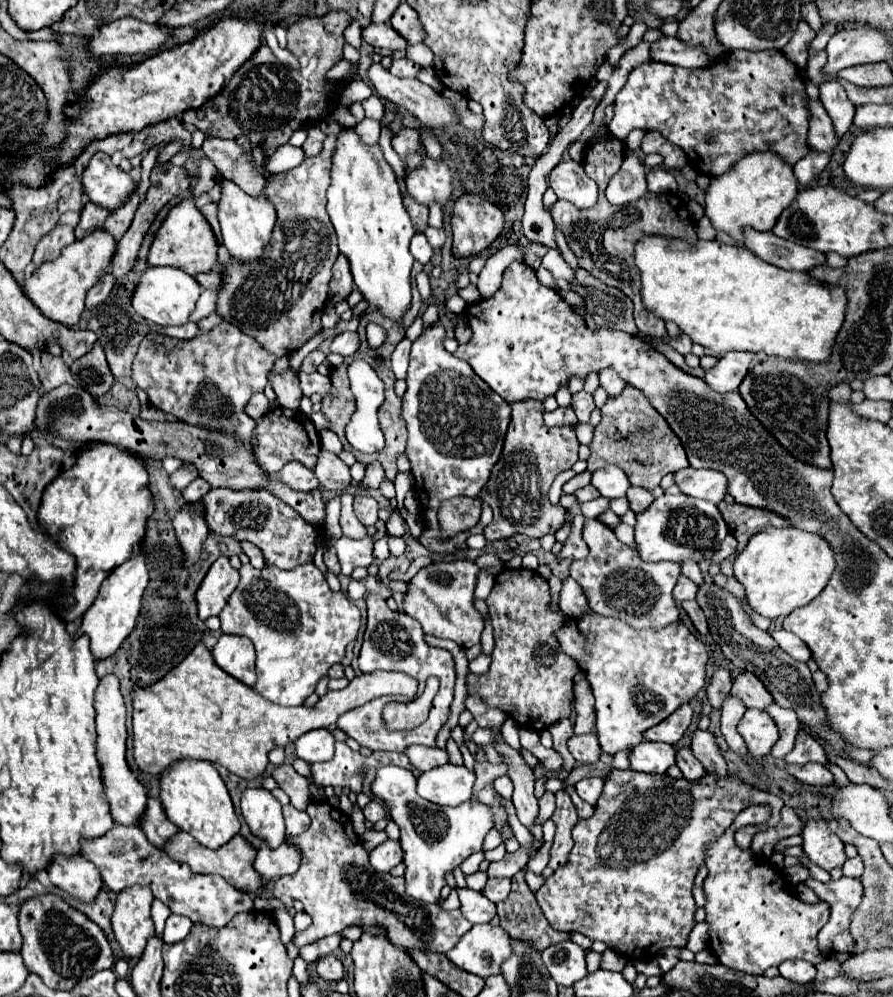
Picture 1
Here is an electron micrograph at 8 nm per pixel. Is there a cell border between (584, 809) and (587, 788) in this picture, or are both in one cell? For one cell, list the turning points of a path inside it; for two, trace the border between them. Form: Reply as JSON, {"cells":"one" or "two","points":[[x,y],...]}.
{"cells":"two","points":[[575,786],[577,793],[579,794],[579,797],[583,799],[583,801],[587,801],[587,803],[590,803],[594,806]]}

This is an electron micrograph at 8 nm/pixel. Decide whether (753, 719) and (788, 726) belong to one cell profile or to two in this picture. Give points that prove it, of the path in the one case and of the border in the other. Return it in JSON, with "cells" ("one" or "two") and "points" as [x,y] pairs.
{"cells":"two","points":[[766,711],[773,718],[773,721],[775,721],[776,726],[778,727],[779,734],[779,740],[773,745],[770,755]]}

